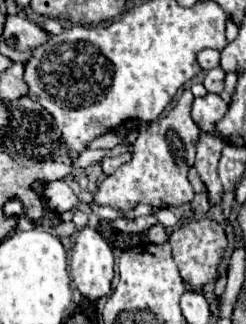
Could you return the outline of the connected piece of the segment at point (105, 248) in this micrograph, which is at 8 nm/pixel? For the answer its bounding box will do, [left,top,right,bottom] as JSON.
[70,227,115,301]

